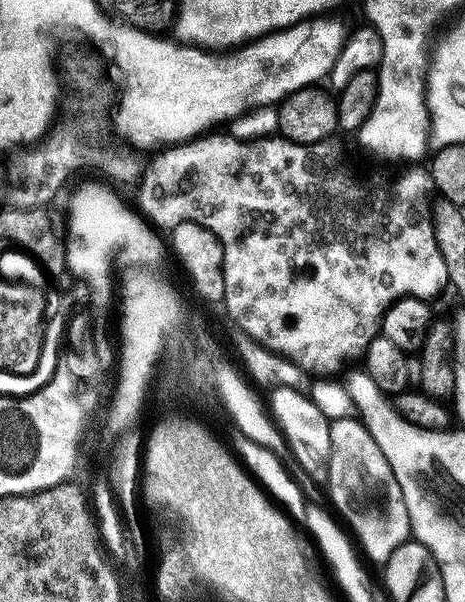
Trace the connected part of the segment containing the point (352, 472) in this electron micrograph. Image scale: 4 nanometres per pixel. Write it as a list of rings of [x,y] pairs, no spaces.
[[[346,418],[346,419],[340,419],[340,420],[335,420],[332,421],[332,423],[330,423],[330,438],[331,438],[331,450],[330,450],[330,459],[329,459],[329,463],[328,463],[328,488],[327,488],[327,492],[328,495],[331,496],[333,495],[333,500],[335,503],[337,503],[337,508],[339,511],[341,511],[341,516],[343,519],[346,520],[347,523],[350,524],[351,527],[353,527],[353,532],[352,535],[355,537],[356,543],[359,545],[360,548],[360,544],[361,543],[361,548],[363,551],[366,552],[367,555],[370,556],[371,559],[373,560],[377,560],[377,562],[384,562],[386,558],[388,558],[389,555],[391,555],[391,553],[394,552],[394,550],[396,550],[396,548],[398,548],[401,544],[404,544],[406,540],[410,539],[411,533],[409,531],[409,515],[407,514],[407,502],[403,502],[403,490],[399,490],[399,482],[397,482],[395,480],[395,474],[393,473],[393,471],[391,470],[391,462],[387,462],[387,458],[385,458],[383,456],[383,450],[381,450],[379,448],[379,446],[377,446],[375,444],[375,438],[371,438],[371,434],[369,433],[369,431],[367,431],[367,429],[365,428],[365,425],[361,423],[360,419],[357,418]]]

